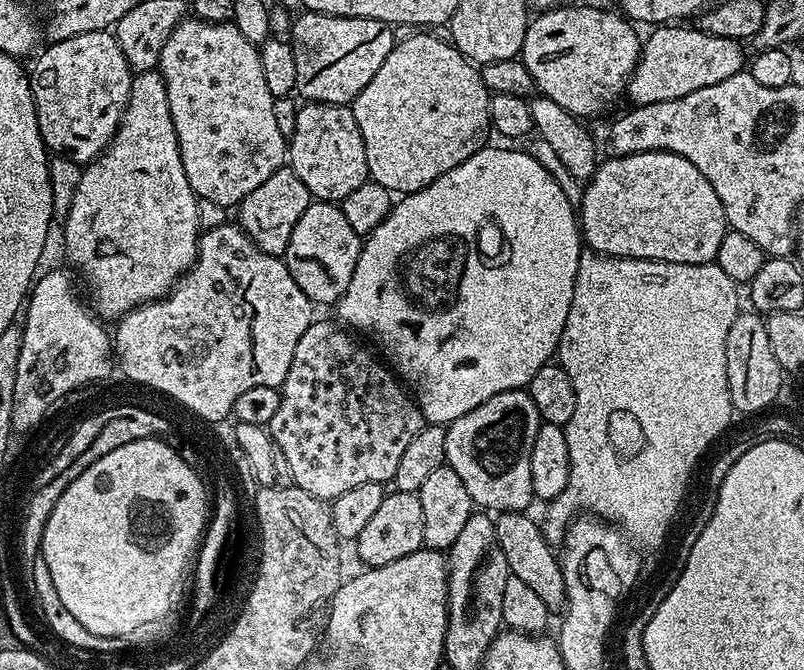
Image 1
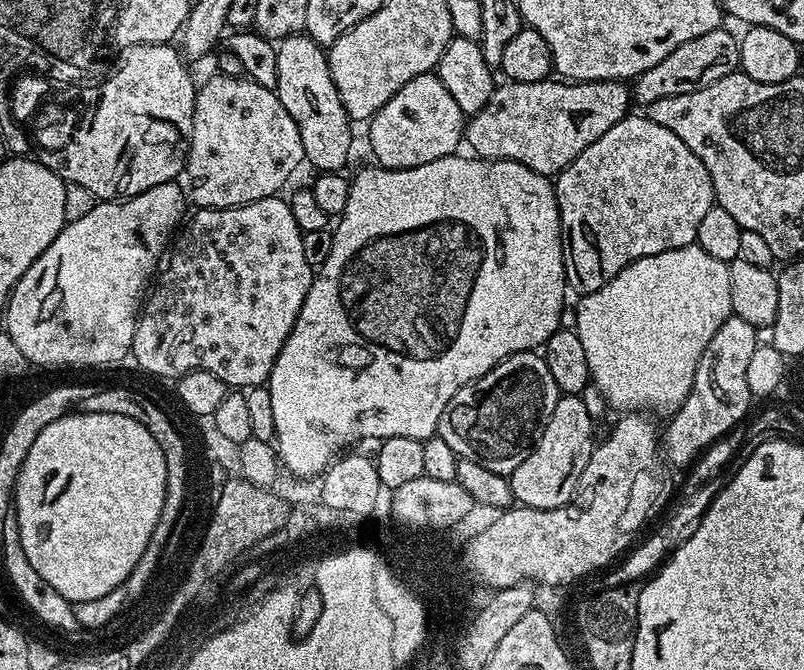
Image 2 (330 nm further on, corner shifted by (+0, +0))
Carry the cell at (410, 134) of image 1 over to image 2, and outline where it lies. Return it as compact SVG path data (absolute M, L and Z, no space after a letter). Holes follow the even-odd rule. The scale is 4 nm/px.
M432 72L410 78L386 106L374 114L368 128L368 144L376 155L375 163L381 168L413 168L426 166L426 162L438 162L438 158L446 158L457 151L456 148L466 136L466 117L462 110L458 110L458 102L454 102L450 90L442 86L442 82Z

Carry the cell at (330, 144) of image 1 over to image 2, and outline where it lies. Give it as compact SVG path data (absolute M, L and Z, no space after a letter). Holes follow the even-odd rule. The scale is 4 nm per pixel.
M297 34L287 36L276 44L278 54L278 82L275 86L276 97L286 106L286 114L294 118L298 134L302 134L304 159L316 167L317 173L340 172L352 152L353 121L348 119L338 98L334 78L330 78L328 53L321 45L307 36Z

